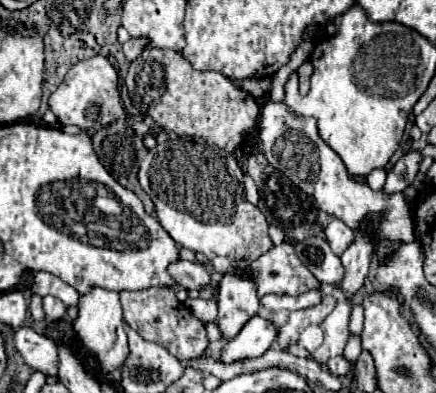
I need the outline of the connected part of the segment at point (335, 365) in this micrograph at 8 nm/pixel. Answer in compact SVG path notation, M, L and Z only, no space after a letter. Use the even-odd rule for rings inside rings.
M344 356L330 358L326 364L328 364L328 370L330 370L334 376L346 376L346 374L352 370L352 364L350 364Z

